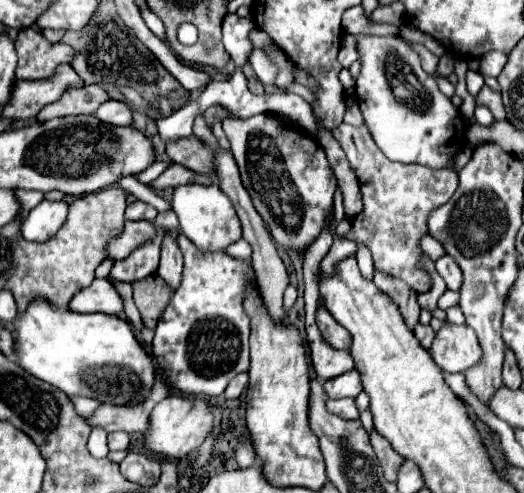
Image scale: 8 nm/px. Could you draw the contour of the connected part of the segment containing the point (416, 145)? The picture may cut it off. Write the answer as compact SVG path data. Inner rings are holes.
M358 36L358 54L362 58L362 72L356 80L356 98L358 98L358 104L360 104L360 110L362 110L362 116L364 116L364 122L368 124L370 128L370 134L376 142L376 146L384 152L386 158L394 160L394 162L402 162L402 164L420 164L420 166L426 166L426 168L452 168L454 164L454 156L456 156L456 134L458 130L464 126L464 120L460 116L460 110L450 102L450 98L446 98L438 84L436 84L436 78L428 72L422 70L420 66L420 56L400 38L400 36L392 36L392 38L380 38L380 36ZM410 76L416 78L416 82L410 82Z

